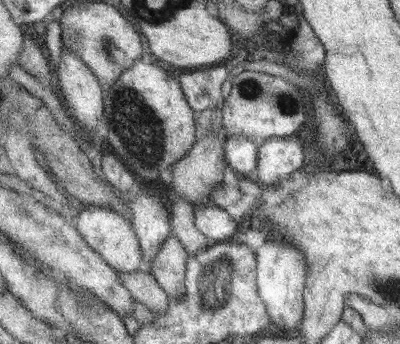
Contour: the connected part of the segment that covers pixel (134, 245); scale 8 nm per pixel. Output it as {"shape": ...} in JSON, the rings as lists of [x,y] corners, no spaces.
{"shape":[[[86,207],[86,211],[82,211],[78,219],[78,231],[114,269],[120,269],[124,273],[136,273],[144,267],[144,249],[140,245],[140,237],[134,225],[118,213],[98,207]]]}

